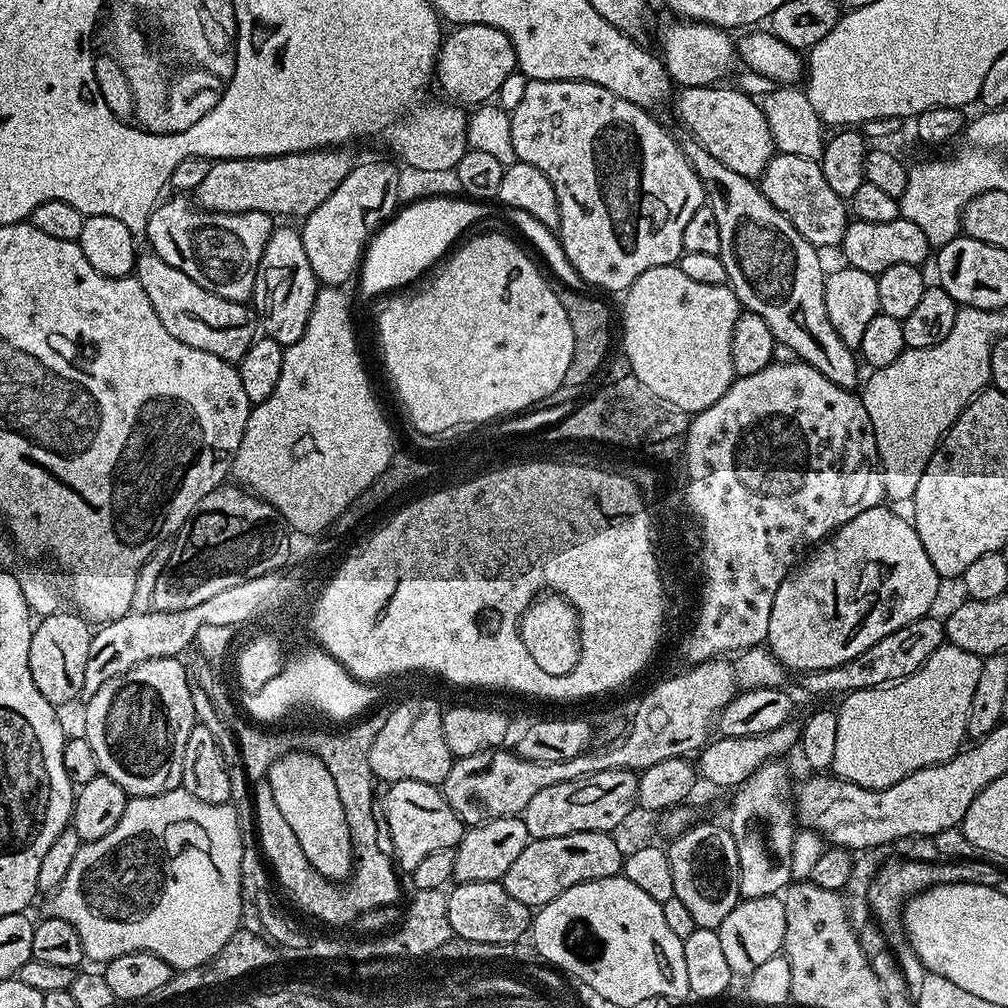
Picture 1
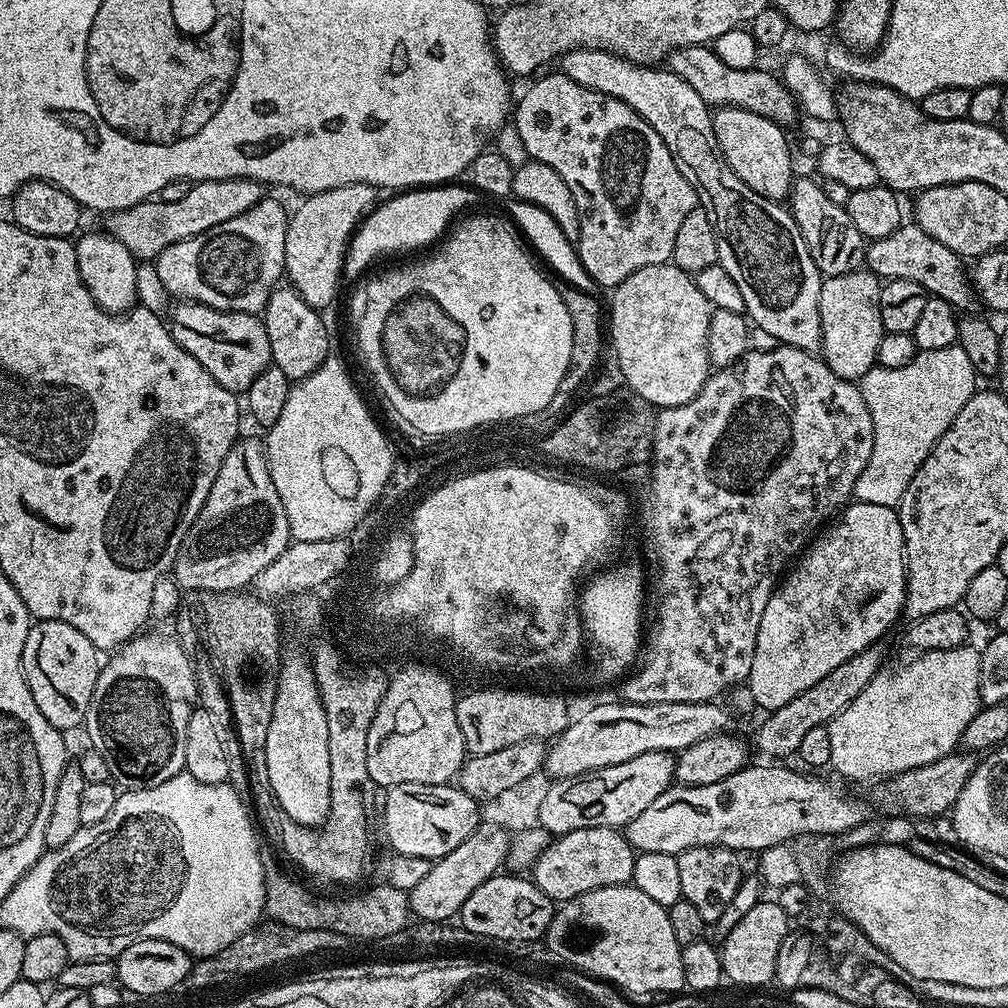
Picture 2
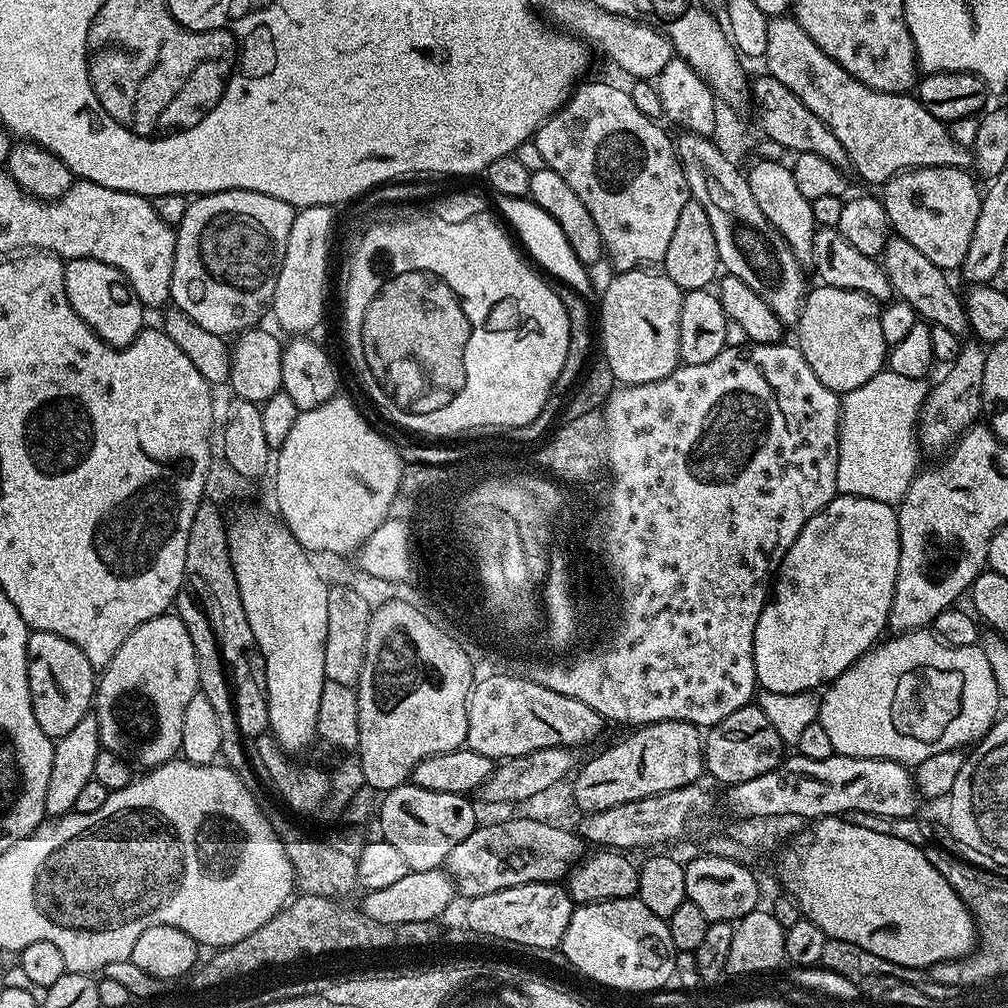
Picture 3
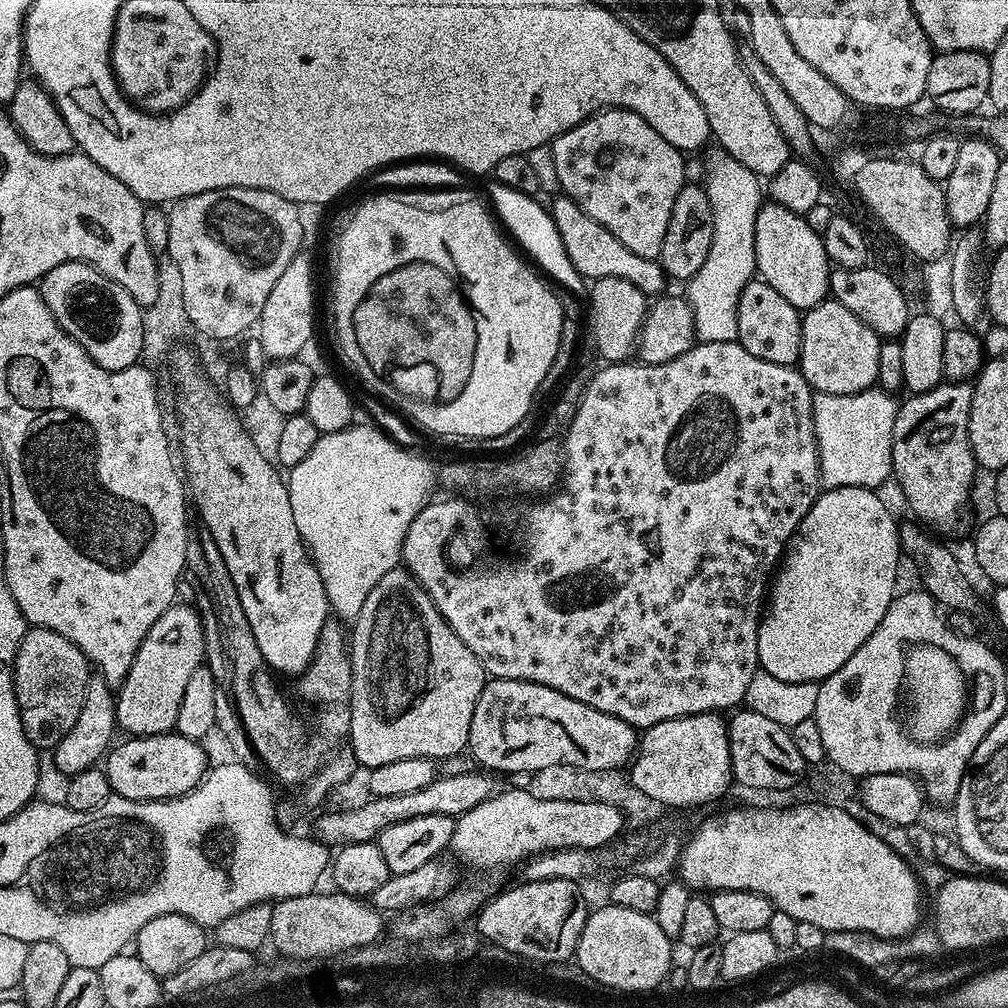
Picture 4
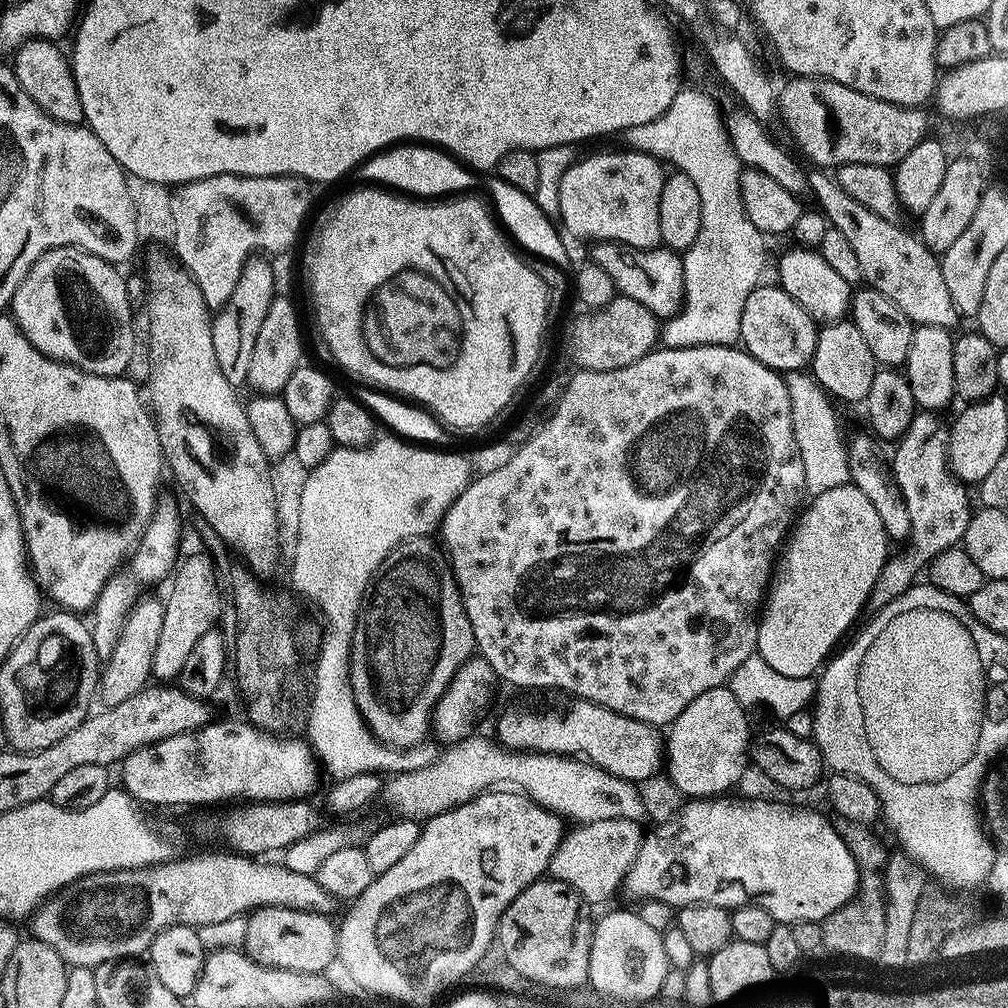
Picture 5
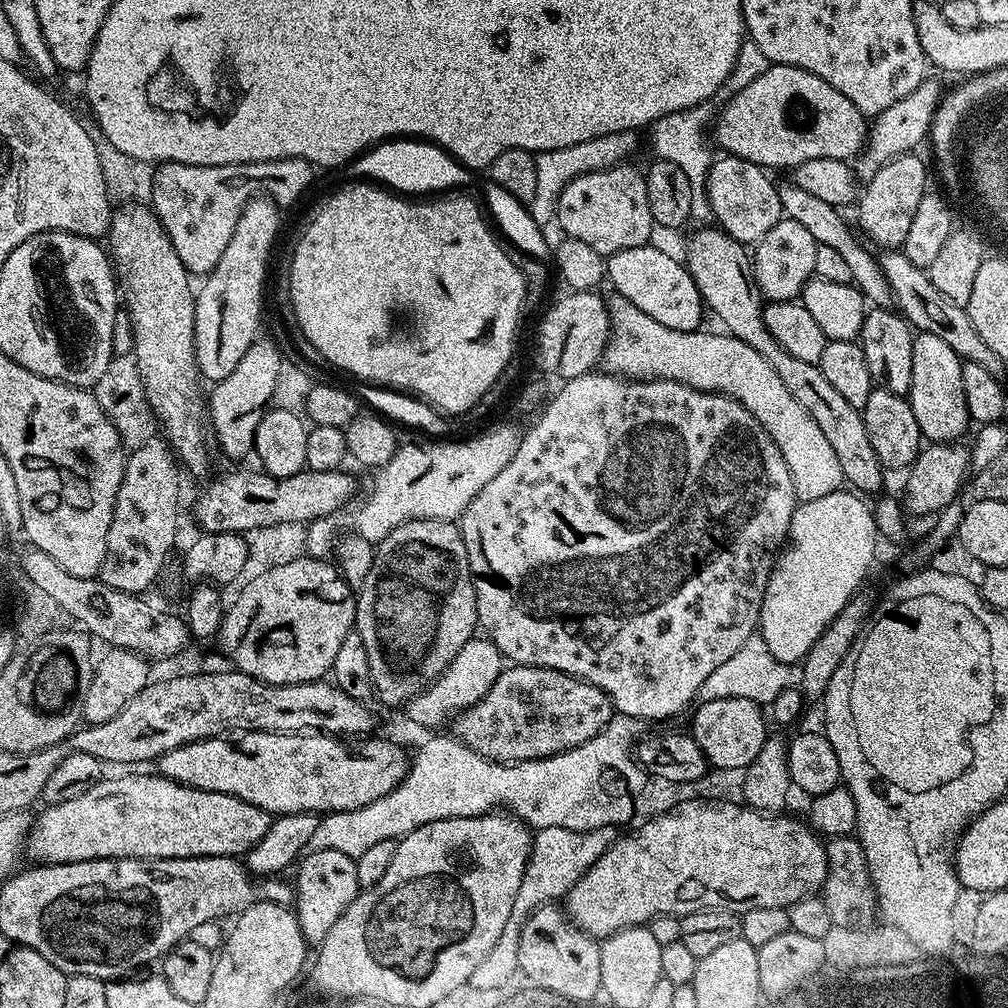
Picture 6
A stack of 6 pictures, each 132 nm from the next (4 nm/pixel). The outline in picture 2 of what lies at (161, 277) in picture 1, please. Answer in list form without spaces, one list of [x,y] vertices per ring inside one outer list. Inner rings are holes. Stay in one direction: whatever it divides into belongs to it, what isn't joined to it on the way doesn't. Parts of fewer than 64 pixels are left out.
[[[195,300],[177,303],[172,312],[170,331],[178,346],[202,362],[202,370],[226,386],[226,390],[237,394],[247,393],[250,382],[272,364],[270,338],[266,338],[266,326],[259,315],[251,312],[220,312]]]

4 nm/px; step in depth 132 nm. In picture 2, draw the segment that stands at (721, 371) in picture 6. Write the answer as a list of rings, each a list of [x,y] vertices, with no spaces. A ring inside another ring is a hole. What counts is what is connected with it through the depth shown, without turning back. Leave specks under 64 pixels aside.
[[[959,343],[951,344],[946,350],[917,351],[913,360],[906,362],[906,366],[897,368],[874,367],[868,371],[858,387],[862,398],[866,402],[866,410],[870,410],[870,418],[874,426],[874,446],[870,450],[870,462],[858,474],[858,482],[852,491],[853,497],[861,504],[886,506],[896,508],[902,494],[906,494],[906,486],[910,486],[910,478],[918,474],[918,466],[926,462],[930,450],[946,434],[950,422],[958,418],[958,410],[970,402],[970,398],[978,391],[978,374],[974,366],[970,366],[970,357],[966,350],[962,350]]]

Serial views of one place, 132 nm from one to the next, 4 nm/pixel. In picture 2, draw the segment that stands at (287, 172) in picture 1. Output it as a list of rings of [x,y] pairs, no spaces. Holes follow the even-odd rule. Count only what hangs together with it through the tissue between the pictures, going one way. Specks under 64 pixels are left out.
[[[202,180],[191,185],[192,188],[185,196],[180,196],[177,200],[160,200],[164,198],[153,198],[145,200],[142,204],[135,204],[121,212],[111,213],[112,228],[110,234],[130,250],[130,254],[136,257],[137,261],[155,261],[157,256],[162,254],[170,246],[174,246],[183,240],[194,238],[222,222],[230,222],[230,218],[238,218],[238,214],[246,214],[250,206],[254,206],[262,199],[265,199],[265,185],[256,180]]]

